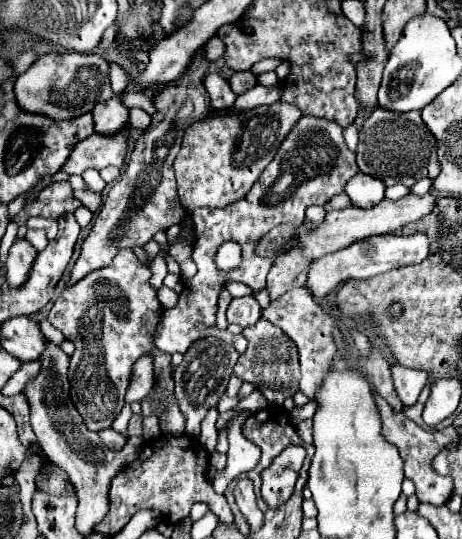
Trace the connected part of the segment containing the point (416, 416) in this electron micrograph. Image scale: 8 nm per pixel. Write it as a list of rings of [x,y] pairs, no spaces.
[[[422,392],[422,394],[420,394],[420,398],[418,398],[418,402],[416,402],[412,408],[404,408],[404,414],[406,414],[410,420],[414,420],[418,426],[422,426],[422,428],[426,426],[426,424],[424,424],[424,420],[422,420],[422,410],[424,410],[426,396],[428,396],[428,394],[426,394],[426,392]]]

